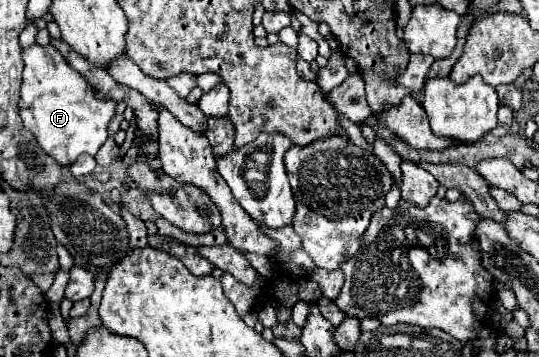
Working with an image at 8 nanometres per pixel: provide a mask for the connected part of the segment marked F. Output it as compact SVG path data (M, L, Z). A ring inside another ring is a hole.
M31 45L23 49L23 61L25 69L19 99L23 127L35 135L41 149L57 159L59 165L67 167L83 153L95 155L109 137L107 125L115 115L115 101L97 99L89 83L65 63L53 45Z

